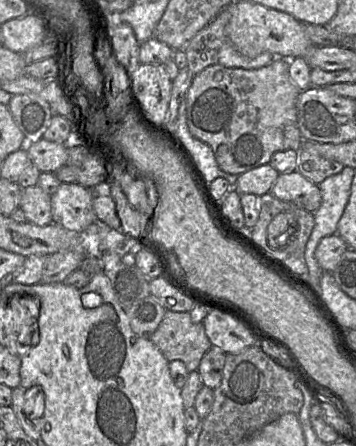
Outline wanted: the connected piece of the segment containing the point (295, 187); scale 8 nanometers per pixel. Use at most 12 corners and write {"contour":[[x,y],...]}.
{"contour":[[297,170],[280,174],[271,193],[315,213],[319,185]]}

